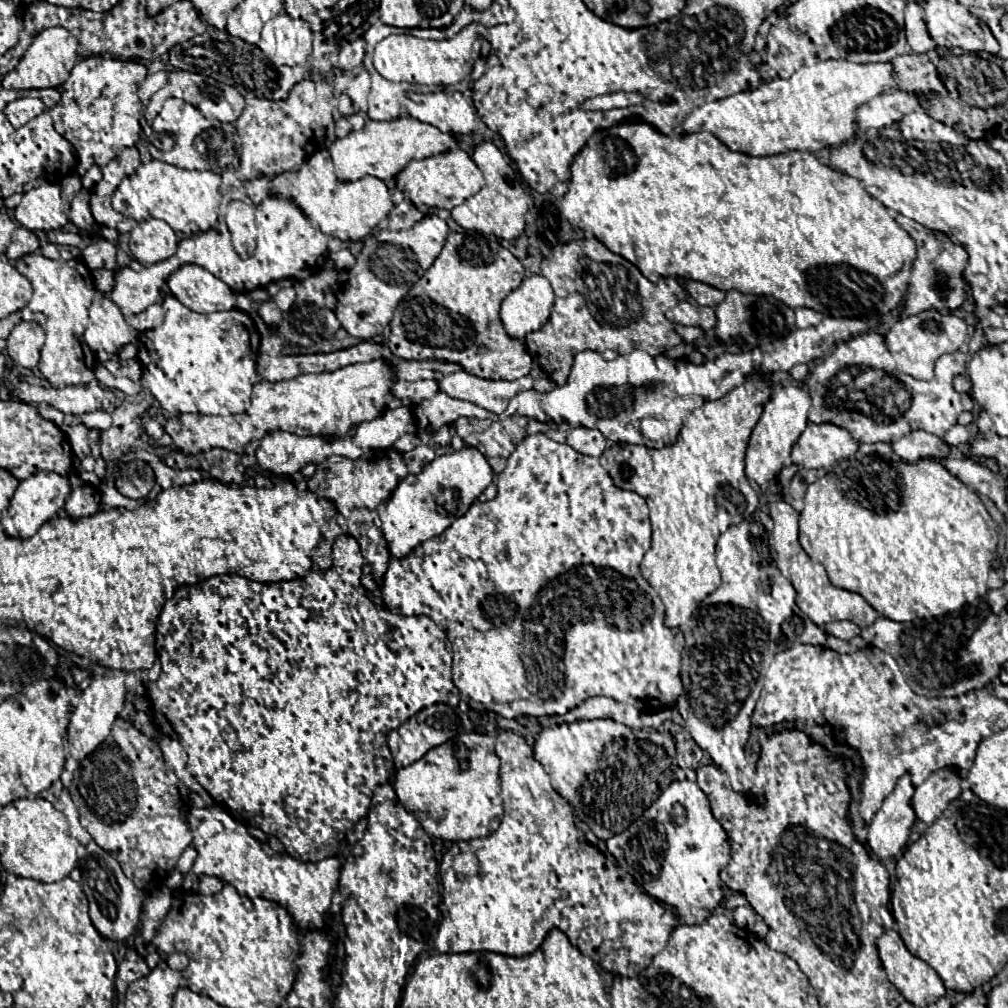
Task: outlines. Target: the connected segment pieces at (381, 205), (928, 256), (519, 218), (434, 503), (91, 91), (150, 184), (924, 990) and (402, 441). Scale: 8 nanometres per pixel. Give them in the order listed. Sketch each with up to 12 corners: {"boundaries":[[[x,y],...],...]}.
{"boundaries":[[[325,150],[243,194],[291,198],[327,236],[357,242],[393,208],[383,180],[339,182]],[[907,218],[917,242],[903,308],[953,312],[967,250]],[[491,142],[471,158],[485,186],[453,208],[465,230],[503,240],[525,228],[529,196],[505,176],[509,160]],[[471,446],[407,474],[381,512],[401,558],[469,510],[493,470]],[[89,56],[51,108],[85,170],[139,142],[141,62]],[[143,162],[111,206],[175,232],[217,226],[221,176]],[[895,930],[877,952],[887,980],[915,1006],[945,996],[935,970]],[[409,434],[401,436],[395,442],[399,452],[411,452],[417,444],[417,436],[411,438]]]}

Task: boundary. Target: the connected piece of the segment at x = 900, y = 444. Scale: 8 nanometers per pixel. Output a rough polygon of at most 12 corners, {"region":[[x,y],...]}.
{"region":[[923,430],[893,442],[905,462],[941,460],[949,450]]}

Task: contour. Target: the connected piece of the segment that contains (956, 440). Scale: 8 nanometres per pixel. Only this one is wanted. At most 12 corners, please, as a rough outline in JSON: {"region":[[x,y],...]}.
{"region":[[955,424],[943,434],[943,440],[949,448],[963,446],[961,440],[969,438],[963,426]]}

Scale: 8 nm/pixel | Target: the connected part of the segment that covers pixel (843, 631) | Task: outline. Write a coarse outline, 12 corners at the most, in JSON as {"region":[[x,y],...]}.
{"region":[[829,622],[823,630],[841,640],[859,636],[853,622]]}

